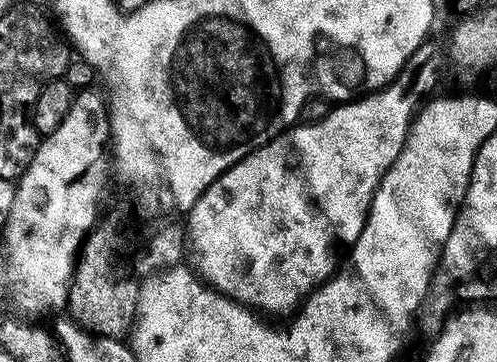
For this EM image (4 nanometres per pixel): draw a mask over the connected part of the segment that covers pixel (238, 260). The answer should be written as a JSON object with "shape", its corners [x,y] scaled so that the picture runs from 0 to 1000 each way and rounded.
{"shape":[[[869,108],[855,113],[847,135],[825,163],[819,193],[763,257],[686,287],[682,296],[670,298],[668,315],[646,334],[598,343],[577,367],[563,370],[541,401],[529,401],[523,412],[511,414],[493,445],[483,445],[463,472],[449,478],[410,530],[406,550],[398,550],[398,561],[374,599],[374,610],[378,610],[378,622],[374,619],[374,688],[382,702],[382,721],[386,710],[388,727],[384,724],[384,729],[390,735],[392,751],[412,787],[437,798],[441,809],[471,826],[483,843],[513,854],[525,870],[549,865],[555,873],[549,878],[563,881],[569,865],[594,867],[646,787],[654,787],[664,768],[676,762],[680,724],[686,718],[684,685],[690,677],[706,682],[720,671],[740,613],[740,599],[748,591],[748,564],[769,494],[781,481],[785,461],[793,461],[793,450],[805,436],[813,409],[821,403],[821,370],[829,362],[829,337],[837,331],[855,282],[875,260],[869,254],[885,235],[885,210],[893,202],[893,169],[897,180],[897,135],[895,127],[891,135],[873,116],[875,110]]]}

